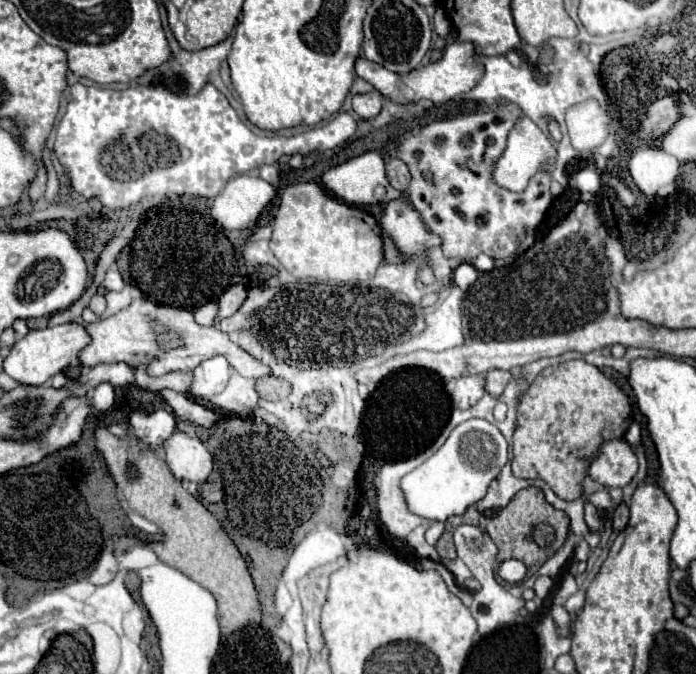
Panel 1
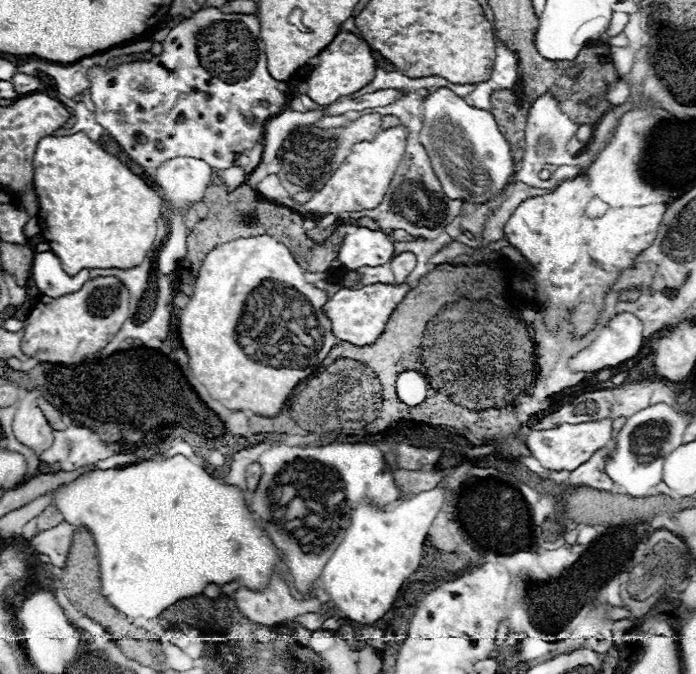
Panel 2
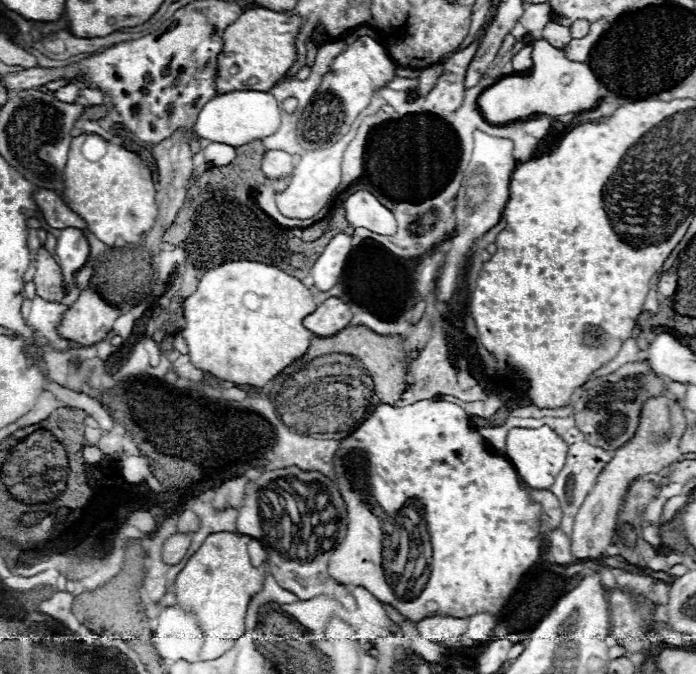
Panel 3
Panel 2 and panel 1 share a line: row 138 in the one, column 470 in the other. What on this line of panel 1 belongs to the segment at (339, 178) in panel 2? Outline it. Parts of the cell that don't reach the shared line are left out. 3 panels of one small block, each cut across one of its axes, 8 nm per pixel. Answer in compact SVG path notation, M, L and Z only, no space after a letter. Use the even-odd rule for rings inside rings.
M468 374L468 376L460 376L456 380L456 388L452 392L452 400L458 408L466 410L470 406L474 406L484 394L484 384L486 384L486 376L484 374Z

